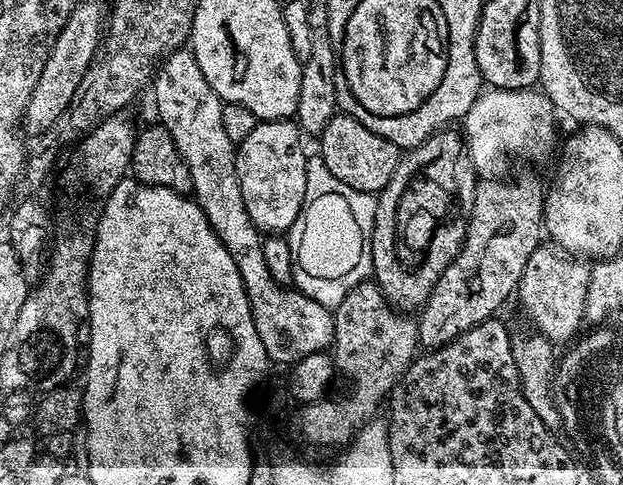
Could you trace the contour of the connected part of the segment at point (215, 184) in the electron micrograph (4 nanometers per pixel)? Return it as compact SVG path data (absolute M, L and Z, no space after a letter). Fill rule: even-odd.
M177 49L164 56L151 80L152 91L157 111L161 114L159 121L171 133L183 161L187 161L187 169L191 169L192 198L203 209L227 253L231 253L235 269L239 269L251 305L255 333L259 333L267 357L274 364L289 365L311 353L328 352L333 346L333 311L325 308L320 298L279 286L271 273L267 273L261 252L263 235L251 217L247 217L247 205L243 205L243 193L239 189L235 144L223 130L223 100L214 93L211 85L207 85L207 77L203 77L192 50Z

